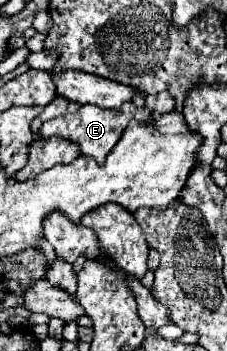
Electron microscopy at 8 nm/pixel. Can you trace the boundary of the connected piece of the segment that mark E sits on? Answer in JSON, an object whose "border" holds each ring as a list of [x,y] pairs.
{"border":[[[126,102],[121,108],[113,108],[113,110],[103,110],[103,108],[93,106],[93,104],[85,104],[75,114],[67,114],[65,118],[59,116],[59,118],[53,118],[53,120],[45,122],[43,128],[41,128],[41,134],[55,134],[55,136],[61,136],[61,138],[67,138],[67,140],[75,142],[79,146],[81,154],[95,158],[97,164],[101,166],[105,162],[105,156],[111,152],[111,148],[121,138],[123,130],[134,118],[134,112],[136,111],[136,106],[131,102]]]}

